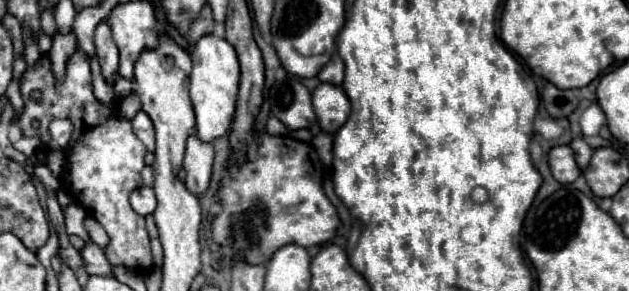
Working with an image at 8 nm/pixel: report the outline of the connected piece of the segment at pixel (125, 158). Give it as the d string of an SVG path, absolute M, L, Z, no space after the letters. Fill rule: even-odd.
M77 51L69 61L67 61L67 75L65 75L65 81L63 83L57 83L53 73L51 73L51 63L49 63L49 57L41 57L39 63L23 73L23 83L21 83L21 95L23 95L23 101L25 101L25 111L21 115L21 127L23 127L23 133L25 135L39 135L43 145L49 143L49 133L47 133L47 125L53 117L69 117L75 125L73 129L73 137L65 149L65 167L63 167L63 173L61 173L61 181L63 181L63 187L77 199L77 203L93 217L97 219L103 229L107 231L111 243L109 247L105 249L105 255L109 259L111 265L123 265L131 271L147 271L149 265L153 265L153 259L151 259L151 249L149 249L149 235L147 235L147 229L145 229L145 217L137 215L131 205L129 205L129 193L137 187L141 187L141 167L145 167L143 163L143 157L147 153L145 145L137 139L137 135L133 133L131 129L131 121L123 121L117 117L117 113L111 113L109 111L109 117L107 117L107 105L99 103L93 95L93 87L91 87L91 71L89 71L89 61ZM33 91L39 91L41 93L41 99L35 101L31 97ZM33 121L39 121L39 127L33 127Z

